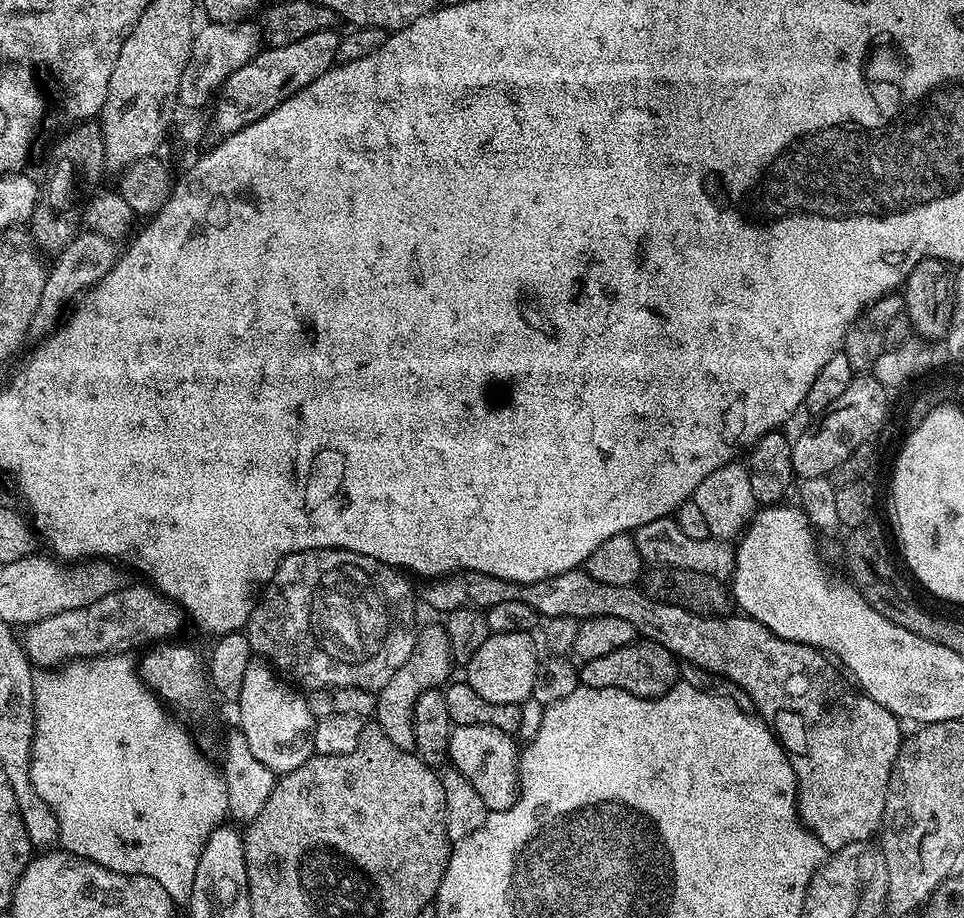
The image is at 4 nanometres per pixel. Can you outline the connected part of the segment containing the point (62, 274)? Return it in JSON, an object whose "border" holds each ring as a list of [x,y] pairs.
{"border":[[[81,231],[70,242],[70,246],[63,248],[55,257],[56,265],[47,269],[48,277],[46,286],[42,286],[42,298],[38,298],[38,310],[34,314],[31,335],[48,338],[57,331],[56,323],[64,312],[64,307],[72,299],[83,297],[95,284],[102,282],[106,274],[116,265],[118,259],[118,248],[113,241],[99,236],[97,232]]]}

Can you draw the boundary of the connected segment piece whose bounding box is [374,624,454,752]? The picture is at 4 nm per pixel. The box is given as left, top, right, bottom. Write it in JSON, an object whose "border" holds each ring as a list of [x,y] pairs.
{"border":[[[428,624],[424,628],[423,625],[416,637],[416,649],[410,654],[410,658],[406,658],[406,662],[398,666],[398,670],[394,670],[394,678],[390,678],[390,682],[386,682],[386,686],[376,692],[374,720],[384,731],[386,738],[394,742],[394,746],[407,752],[415,749],[414,714],[418,698],[422,698],[426,690],[447,685],[452,668],[454,669],[454,661],[447,627],[440,625],[439,628],[436,624]]]}

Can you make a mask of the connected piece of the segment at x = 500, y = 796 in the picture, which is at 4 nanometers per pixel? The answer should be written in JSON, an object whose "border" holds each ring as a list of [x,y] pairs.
{"border":[[[462,726],[453,727],[450,734],[448,758],[451,767],[456,768],[463,776],[470,778],[470,784],[482,797],[482,802],[489,812],[510,810],[522,791],[520,776],[522,765],[520,752],[511,735],[502,730],[494,730],[494,726]]]}

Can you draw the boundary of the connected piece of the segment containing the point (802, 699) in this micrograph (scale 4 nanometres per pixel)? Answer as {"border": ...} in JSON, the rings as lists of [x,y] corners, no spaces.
{"border":[[[583,570],[574,572],[567,572],[566,574],[558,574],[549,580],[539,580],[533,584],[515,584],[509,580],[502,578],[494,578],[490,574],[482,574],[481,572],[454,572],[443,578],[433,579],[424,588],[424,596],[422,592],[422,600],[429,604],[436,612],[447,614],[463,608],[478,608],[487,610],[490,606],[498,606],[498,602],[512,602],[514,600],[525,600],[534,611],[541,617],[547,618],[550,616],[574,616],[577,620],[589,620],[595,616],[613,616],[614,618],[623,618],[625,622],[630,622],[630,626],[634,626],[637,637],[649,640],[650,642],[658,642],[658,646],[666,646],[666,650],[670,650],[672,655],[676,657],[677,661],[685,664],[696,664],[700,668],[705,668],[707,672],[713,672],[719,676],[730,678],[730,682],[734,682],[738,686],[742,686],[742,690],[746,694],[750,694],[750,698],[754,702],[759,719],[763,720],[772,733],[776,735],[777,740],[784,748],[785,754],[788,755],[790,766],[796,775],[796,810],[800,814],[800,823],[813,832],[818,838],[818,842],[822,842],[822,846],[826,850],[835,850],[844,846],[849,846],[856,841],[868,842],[868,839],[875,837],[879,833],[884,822],[884,795],[886,794],[886,786],[888,779],[892,773],[894,762],[898,758],[898,750],[902,743],[902,735],[900,736],[900,727],[902,721],[900,717],[896,716],[890,710],[886,710],[886,706],[882,706],[878,702],[874,702],[866,694],[861,694],[859,691],[844,688],[844,684],[840,681],[840,676],[823,660],[821,649],[812,648],[808,644],[799,644],[793,640],[786,638],[778,638],[766,626],[762,626],[757,620],[751,620],[749,616],[743,614],[729,614],[727,616],[700,616],[696,612],[687,612],[682,610],[682,606],[674,606],[673,604],[658,604],[656,601],[649,598],[639,587],[636,586],[610,586],[606,582],[598,582],[594,578],[590,578],[590,574]]]}

